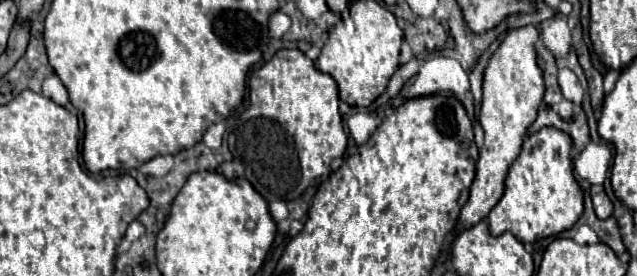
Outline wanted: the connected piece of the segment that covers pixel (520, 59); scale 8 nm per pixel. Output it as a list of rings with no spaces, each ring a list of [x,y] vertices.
[[[535,25],[511,29],[485,67],[483,103],[479,113],[479,123],[485,131],[485,145],[477,161],[477,177],[471,185],[471,197],[461,209],[461,221],[465,229],[485,219],[489,211],[495,207],[495,203],[501,199],[507,169],[519,157],[521,143],[527,135],[527,127],[537,117],[537,109],[545,93],[543,71],[537,63],[537,53],[535,53],[537,39],[539,39],[539,29]]]

